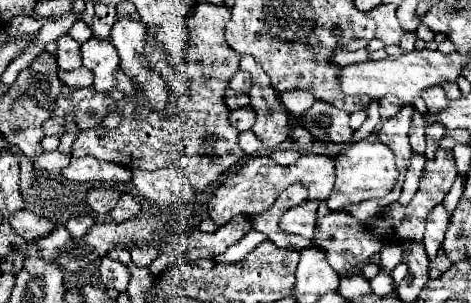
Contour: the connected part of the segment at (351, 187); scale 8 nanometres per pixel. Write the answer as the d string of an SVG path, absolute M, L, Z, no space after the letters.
M368 141L350 143L348 151L332 157L332 161L336 169L336 183L326 203L330 211L338 211L342 207L350 207L366 199L380 199L394 187L394 181L398 177L394 165L394 153L384 143L368 143Z

